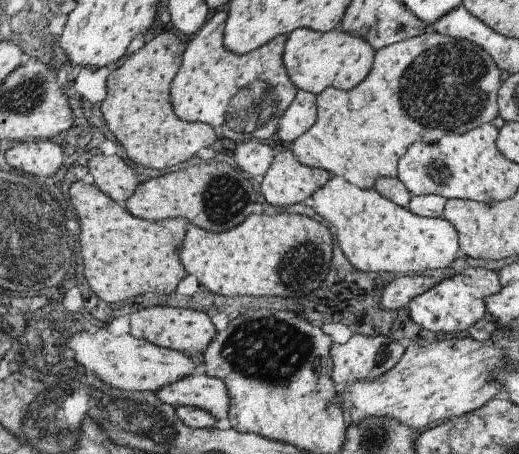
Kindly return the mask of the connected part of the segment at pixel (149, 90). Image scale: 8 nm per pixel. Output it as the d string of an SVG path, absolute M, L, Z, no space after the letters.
M172 22L159 29L138 52L110 74L108 98L102 104L108 128L125 148L127 156L133 162L152 170L166 170L190 160L202 148L214 146L218 140L216 134L220 134L208 123L191 123L176 114L171 96L173 80L177 78L183 63L182 40L187 39L184 42L186 52L193 36L180 32Z

